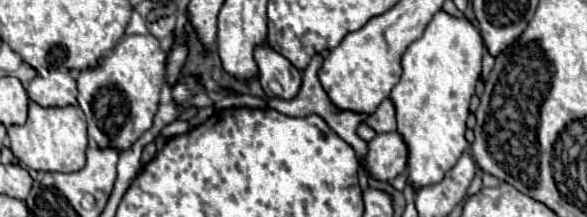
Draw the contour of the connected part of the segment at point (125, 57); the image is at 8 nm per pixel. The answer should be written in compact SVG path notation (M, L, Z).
M126 35L96 69L82 71L78 77L78 103L88 119L90 139L94 139L100 149L112 147L118 151L128 151L128 147L132 147L132 143L152 127L164 85L166 85L166 53L162 53L158 39L152 35Z

